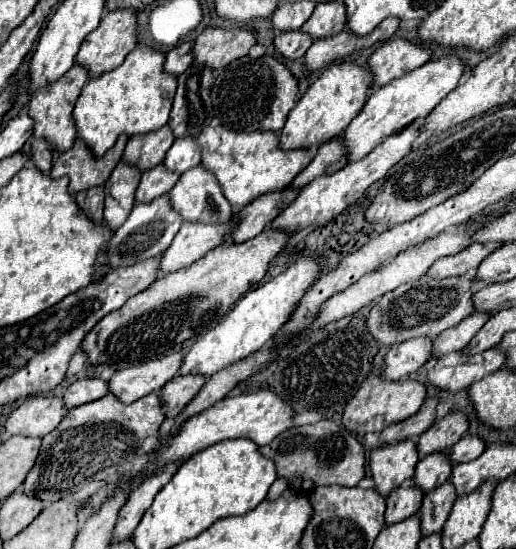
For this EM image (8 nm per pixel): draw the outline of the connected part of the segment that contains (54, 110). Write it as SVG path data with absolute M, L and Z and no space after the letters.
M74 64L66 76L62 76L58 82L54 82L50 88L46 90L38 90L32 100L30 100L30 112L28 116L34 120L34 136L36 138L46 138L52 144L54 152L66 152L70 150L70 146L74 146L76 142L76 130L74 130L74 122L72 122L72 108L76 98L80 96L82 86L88 82L88 72Z

